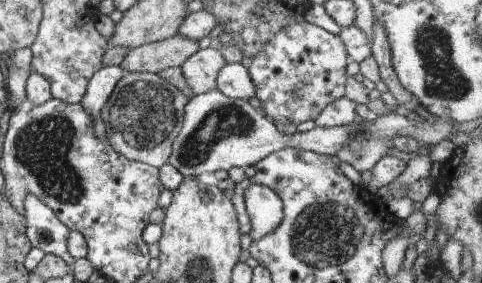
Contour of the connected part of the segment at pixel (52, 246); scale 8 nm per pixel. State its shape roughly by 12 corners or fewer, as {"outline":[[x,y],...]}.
{"outline":[[32,194],[24,202],[32,248],[70,267],[69,227]]}

